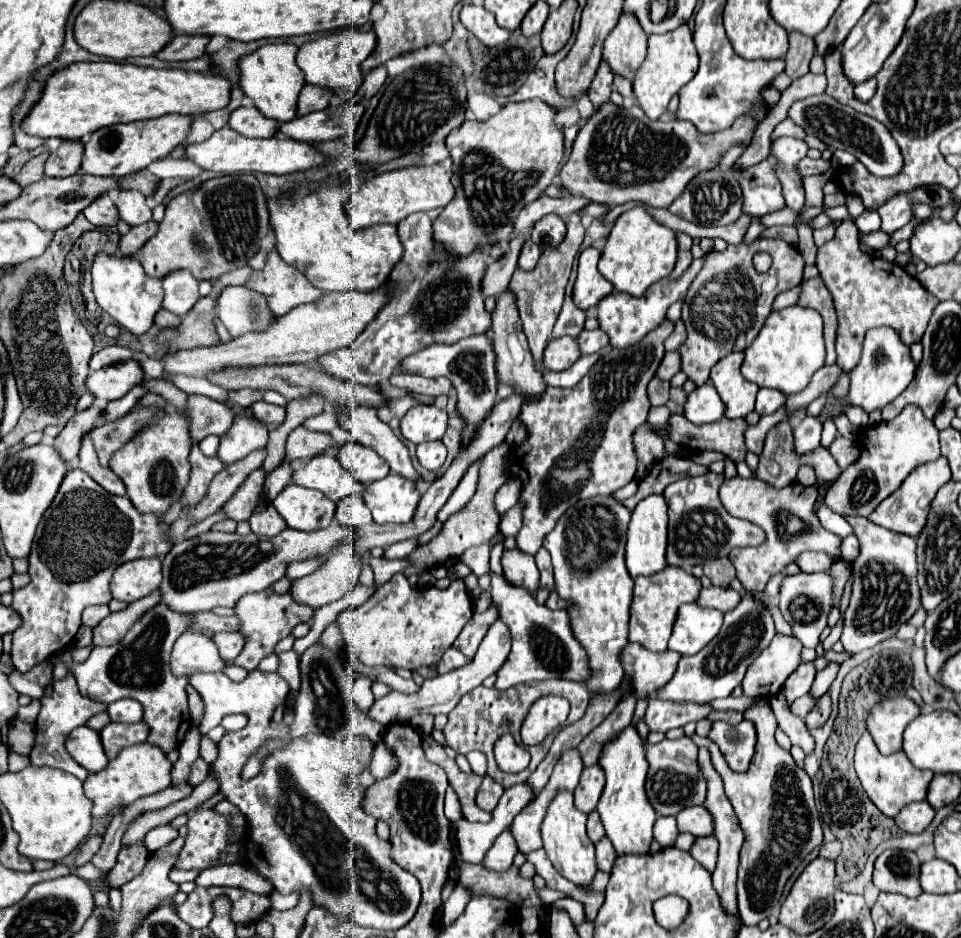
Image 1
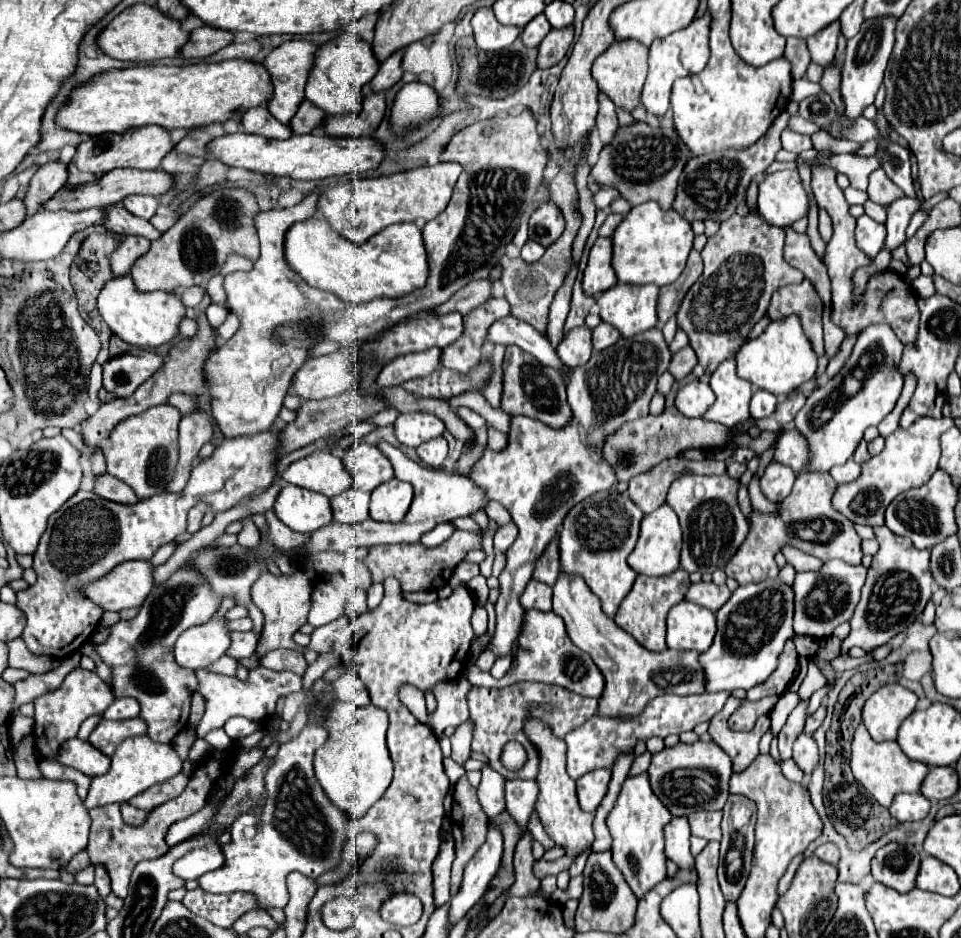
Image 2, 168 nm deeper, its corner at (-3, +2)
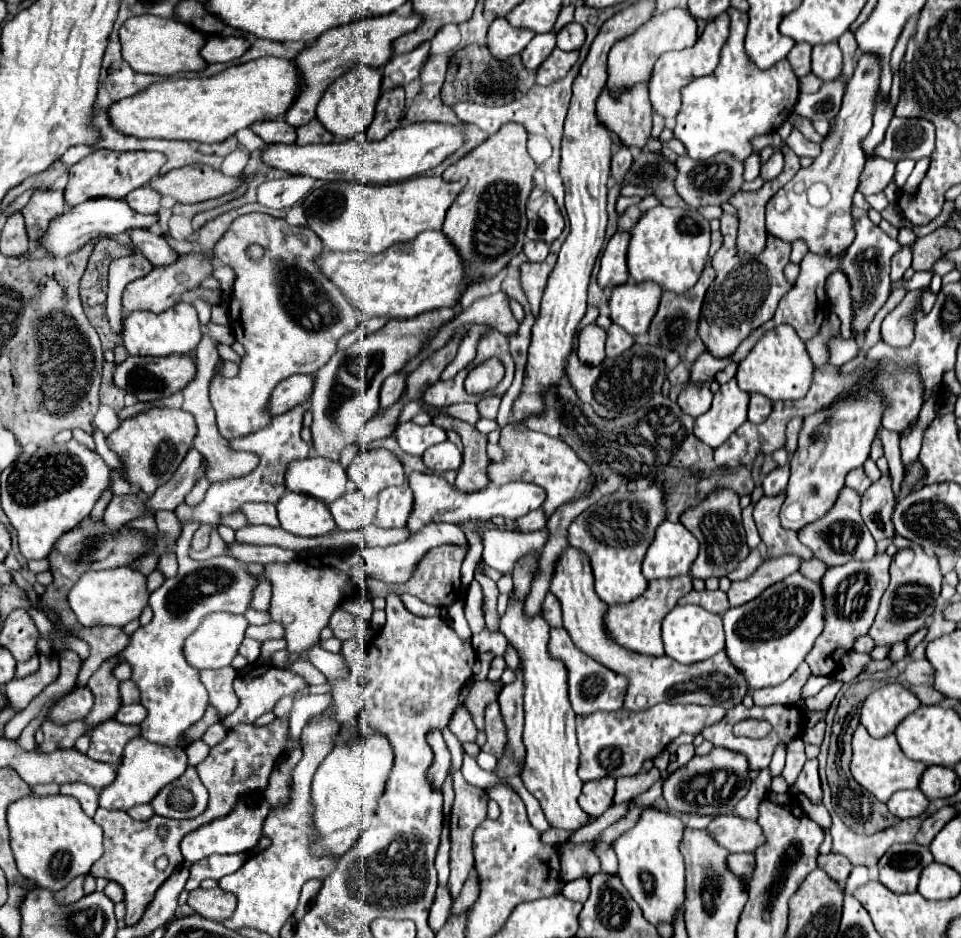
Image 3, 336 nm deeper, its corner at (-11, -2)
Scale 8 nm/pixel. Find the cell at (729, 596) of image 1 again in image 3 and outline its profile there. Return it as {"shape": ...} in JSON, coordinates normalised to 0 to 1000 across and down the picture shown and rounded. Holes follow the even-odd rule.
{"shape":[[[719,629],[717,633],[713,633],[707,644],[727,644],[732,646],[734,650],[738,652],[744,652],[744,655],[752,655],[757,648],[759,648],[759,640],[757,640],[757,633],[750,631],[750,629],[732,629],[732,631],[723,631]]]}

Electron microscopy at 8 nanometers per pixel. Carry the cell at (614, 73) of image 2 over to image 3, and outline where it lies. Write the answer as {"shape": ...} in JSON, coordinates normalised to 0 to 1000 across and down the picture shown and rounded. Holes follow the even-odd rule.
{"shape":[[[661,90],[661,94],[652,94],[644,107],[632,98],[632,92],[623,100],[621,107],[621,124],[632,134],[632,139],[642,145],[648,154],[671,156],[673,145],[677,143],[677,107],[675,92]]]}

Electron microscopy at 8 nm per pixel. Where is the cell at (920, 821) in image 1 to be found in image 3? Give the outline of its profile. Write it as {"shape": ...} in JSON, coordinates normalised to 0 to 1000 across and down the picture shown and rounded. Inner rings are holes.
{"shape":[[[956,840],[952,842],[935,842],[927,849],[927,853],[923,855],[923,861],[927,868],[931,868],[933,872],[952,872],[958,870],[967,859],[967,851],[960,849],[960,844]]]}

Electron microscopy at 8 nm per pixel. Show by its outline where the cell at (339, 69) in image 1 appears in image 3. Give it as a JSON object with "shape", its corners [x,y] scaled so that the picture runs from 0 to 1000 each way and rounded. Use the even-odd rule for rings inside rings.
{"shape":[[[371,68],[365,77],[359,77],[353,85],[349,85],[336,100],[336,104],[330,111],[330,126],[332,130],[347,143],[355,147],[367,147],[374,141],[380,141],[380,136],[386,132],[390,122],[390,111],[394,104],[396,94],[396,72],[386,72],[380,68]]]}

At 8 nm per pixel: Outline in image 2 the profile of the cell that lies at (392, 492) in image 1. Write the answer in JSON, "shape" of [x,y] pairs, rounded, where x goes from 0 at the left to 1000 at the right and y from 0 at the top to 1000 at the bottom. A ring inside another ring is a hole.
{"shape":[[[409,510],[403,516],[396,516],[394,520],[388,522],[384,548],[388,554],[415,557],[424,548],[428,533],[430,533],[428,516]]]}

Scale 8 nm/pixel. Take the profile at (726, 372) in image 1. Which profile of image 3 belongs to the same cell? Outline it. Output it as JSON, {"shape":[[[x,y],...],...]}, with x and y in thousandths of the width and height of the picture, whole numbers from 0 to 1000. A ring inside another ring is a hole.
{"shape":[[[765,403],[750,409],[740,437],[723,448],[723,465],[742,478],[752,473],[777,448],[777,426],[779,420],[767,412]]]}

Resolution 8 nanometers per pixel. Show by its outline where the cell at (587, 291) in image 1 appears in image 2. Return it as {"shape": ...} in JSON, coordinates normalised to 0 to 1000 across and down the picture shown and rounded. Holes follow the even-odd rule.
{"shape":[[[621,254],[613,269],[613,279],[607,290],[607,311],[613,316],[623,316],[632,307],[642,303],[640,288],[636,284],[638,260],[636,254]]]}

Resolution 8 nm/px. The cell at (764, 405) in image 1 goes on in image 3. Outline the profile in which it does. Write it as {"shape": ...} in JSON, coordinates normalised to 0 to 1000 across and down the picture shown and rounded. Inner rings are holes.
{"shape":[[[781,420],[781,429],[779,429],[779,450],[792,452],[802,441],[802,435],[804,435],[804,429],[798,426],[794,420]]]}

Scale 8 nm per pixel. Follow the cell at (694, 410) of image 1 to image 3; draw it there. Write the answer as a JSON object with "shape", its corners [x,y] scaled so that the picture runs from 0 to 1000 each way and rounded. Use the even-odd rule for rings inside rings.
{"shape":[[[717,409],[715,414],[709,416],[704,431],[709,433],[709,437],[721,446],[729,443],[732,439],[736,439],[740,435],[740,426],[742,420],[738,416],[738,412],[734,409]]]}

